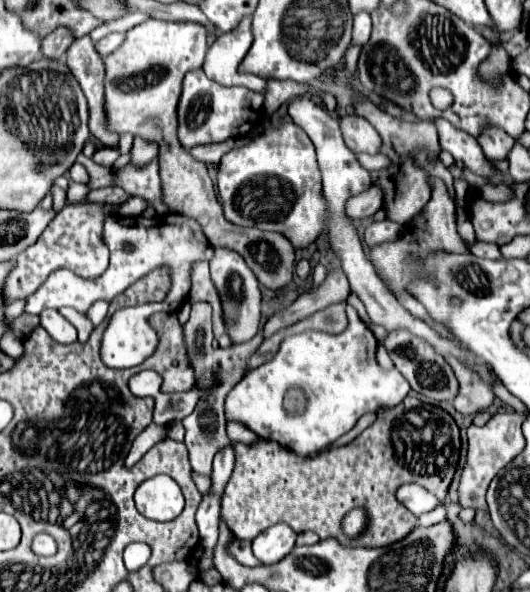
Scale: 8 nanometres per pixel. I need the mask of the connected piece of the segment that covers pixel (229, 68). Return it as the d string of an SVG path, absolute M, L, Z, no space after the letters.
M250 17L240 23L230 33L220 33L218 39L208 47L206 59L204 59L204 73L208 79L232 87L232 85L244 85L256 93L266 91L266 81L262 77L244 77L238 73L238 65L248 53L248 47L252 43L250 33Z

